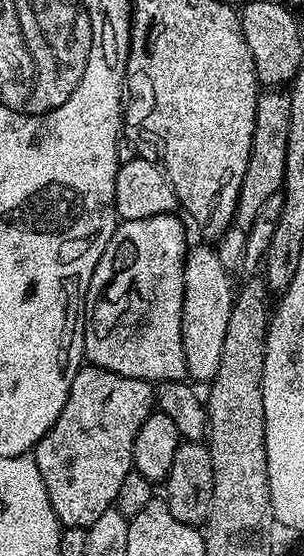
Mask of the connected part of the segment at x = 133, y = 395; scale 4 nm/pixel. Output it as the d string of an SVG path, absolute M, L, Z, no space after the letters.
M83 366L78 369L76 378L72 378L72 390L68 390L68 398L64 402L64 410L60 410L60 418L56 418L54 427L50 428L46 437L32 449L34 461L40 470L40 478L48 490L48 502L52 506L52 510L56 514L59 525L62 528L90 528L92 522L96 522L96 518L100 518L100 514L104 514L104 510L115 507L118 495L120 494L120 486L124 483L126 475L134 467L134 443L136 442L136 434L140 430L142 423L149 418L155 404L156 392L152 387L151 381L124 378L120 374L112 374L108 370L93 366Z

